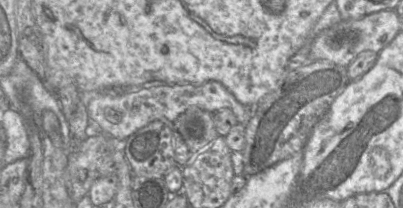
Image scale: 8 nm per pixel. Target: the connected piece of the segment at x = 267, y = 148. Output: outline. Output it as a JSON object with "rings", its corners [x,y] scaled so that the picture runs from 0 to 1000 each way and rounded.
{"rings":[[[769,293],[732,337],[712,337],[685,423],[650,471],[625,529],[625,563],[605,620],[605,841],[633,841],[754,716],[774,625],[816,524],[829,476],[866,399],[861,322],[821,293]]]}

